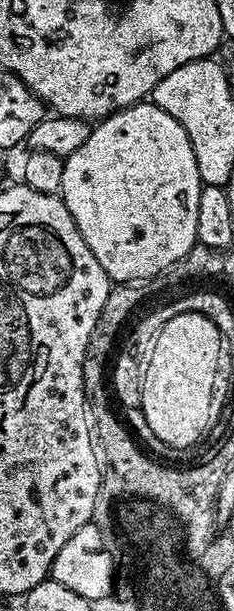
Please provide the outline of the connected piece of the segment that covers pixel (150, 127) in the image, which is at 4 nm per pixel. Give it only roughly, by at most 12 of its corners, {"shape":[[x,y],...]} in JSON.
{"shape":[[151,101],[99,120],[58,194],[113,284],[198,242],[190,137]]}

